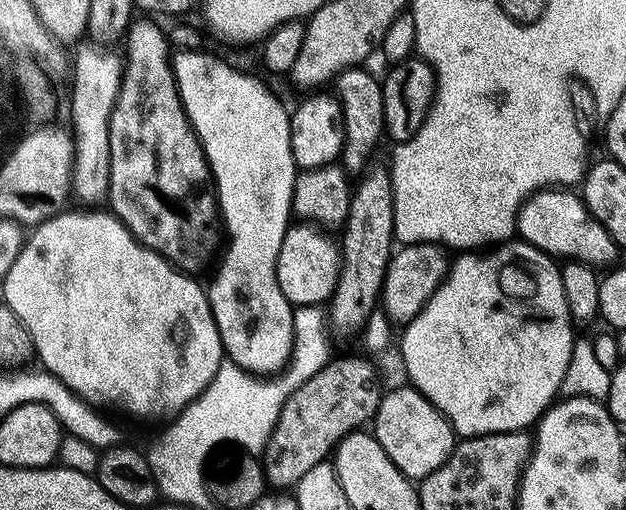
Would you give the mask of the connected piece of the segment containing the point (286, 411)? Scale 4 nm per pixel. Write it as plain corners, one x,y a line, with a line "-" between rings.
334,356
287,399
269,442
265,444
266,482
277,491
292,490
311,467
326,460
336,450
345,436
372,422
382,396
381,381
371,362
361,357

